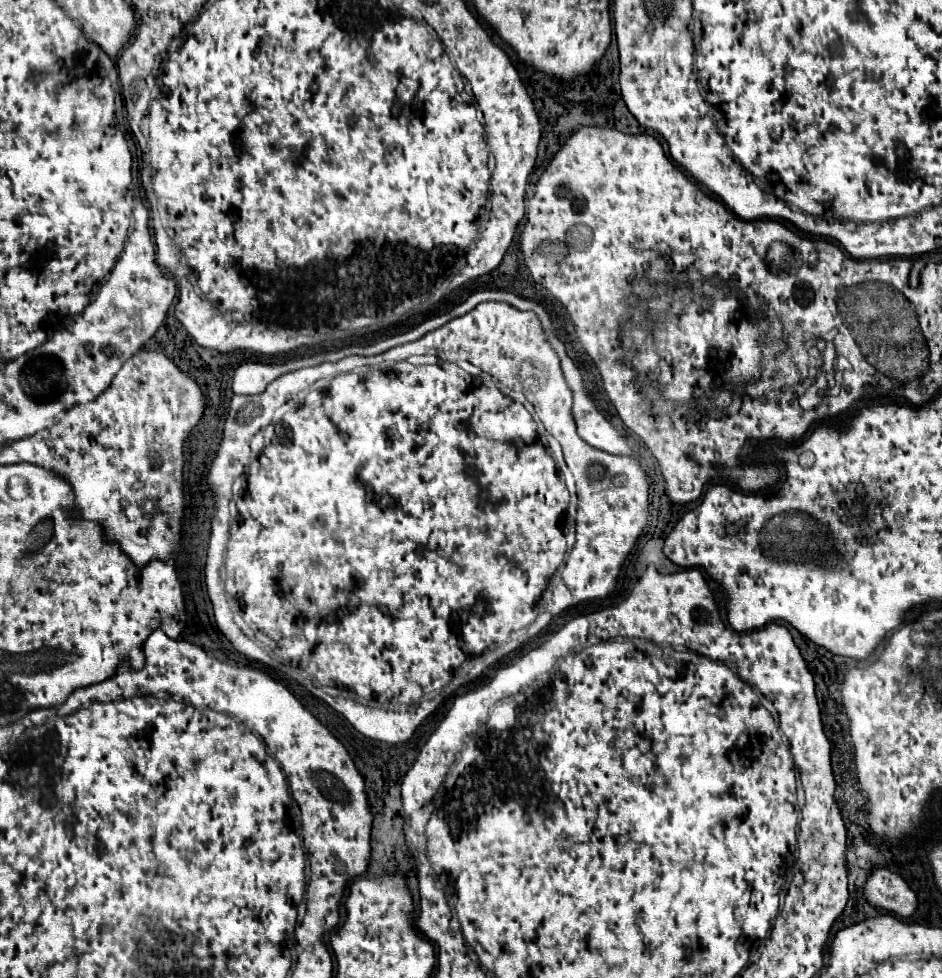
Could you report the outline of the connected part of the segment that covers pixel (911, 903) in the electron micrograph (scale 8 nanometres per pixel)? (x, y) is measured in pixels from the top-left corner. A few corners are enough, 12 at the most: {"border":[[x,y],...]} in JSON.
{"border":[[874,866],[864,898],[876,908],[910,916],[916,894],[904,878]]}

